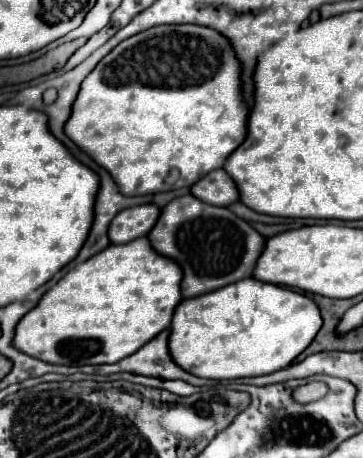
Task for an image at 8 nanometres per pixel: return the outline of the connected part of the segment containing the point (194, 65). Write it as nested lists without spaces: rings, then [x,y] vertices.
[[[165,24],[165,26],[153,26],[145,32],[139,32],[127,40],[123,40],[119,46],[113,48],[111,54],[107,54],[95,70],[83,80],[79,96],[73,104],[71,118],[65,124],[65,134],[81,148],[85,150],[99,166],[103,166],[119,186],[119,190],[127,196],[141,196],[141,194],[157,194],[157,192],[169,192],[169,190],[179,190],[185,186],[193,186],[197,180],[201,180],[207,172],[223,168],[227,156],[243,144],[247,136],[247,120],[249,120],[249,108],[243,102],[241,96],[241,62],[233,50],[233,44],[229,42],[227,36],[221,32],[209,28],[209,26],[199,26],[199,24]]]

